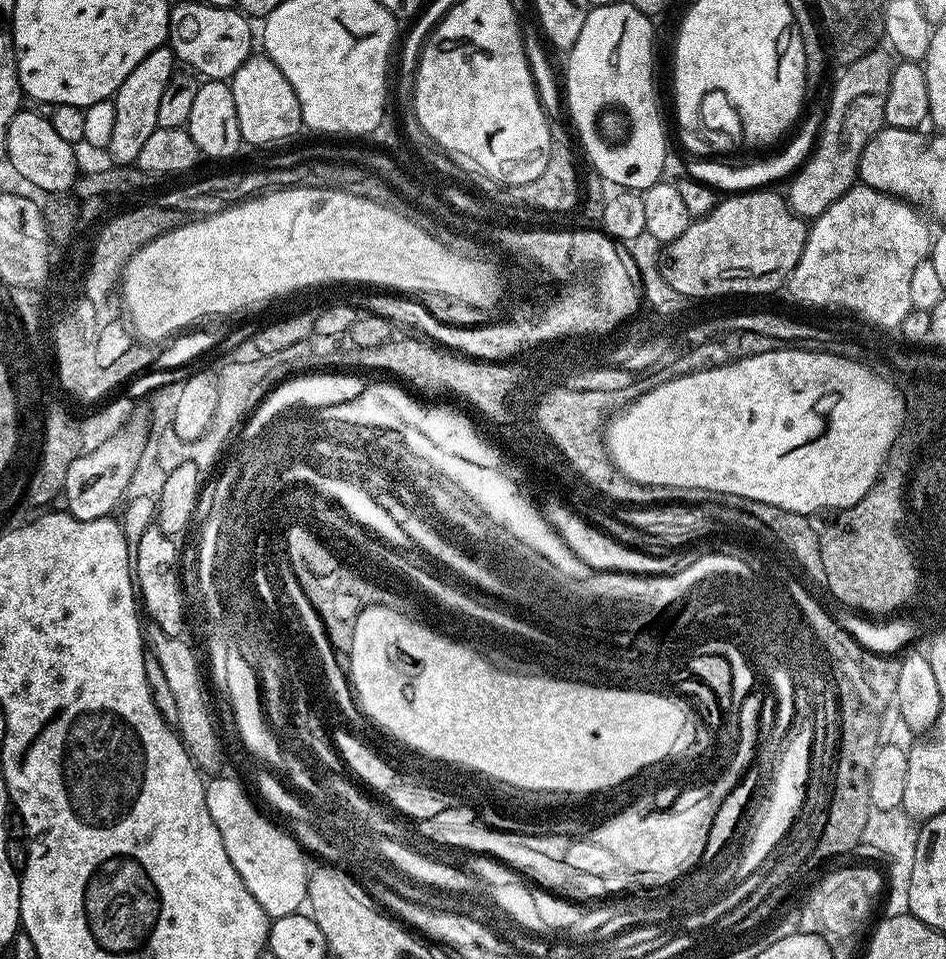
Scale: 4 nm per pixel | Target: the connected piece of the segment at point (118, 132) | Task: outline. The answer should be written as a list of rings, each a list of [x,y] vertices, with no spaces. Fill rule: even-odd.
[[[165,46],[155,48],[122,82],[122,86],[115,94],[114,131],[106,149],[107,155],[112,155],[111,163],[135,165],[138,154],[142,154],[142,146],[146,146],[146,138],[154,134],[158,122],[158,105],[162,103],[162,90],[170,82],[170,78],[177,71],[178,61],[172,49]]]

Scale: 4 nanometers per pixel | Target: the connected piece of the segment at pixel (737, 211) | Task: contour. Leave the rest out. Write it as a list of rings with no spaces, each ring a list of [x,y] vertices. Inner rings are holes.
[[[753,190],[741,191],[735,194],[725,195],[721,204],[716,204],[704,217],[693,219],[686,230],[682,230],[682,234],[678,234],[678,238],[674,238],[667,244],[662,252],[662,273],[669,283],[669,286],[676,292],[677,297],[684,296],[768,296],[771,292],[776,292],[785,287],[788,283],[788,277],[792,275],[794,266],[798,266],[798,258],[802,258],[802,250],[806,246],[806,238],[808,237],[809,225],[801,218],[792,213],[792,207],[788,204],[787,199],[783,195],[780,196],[772,190]]]

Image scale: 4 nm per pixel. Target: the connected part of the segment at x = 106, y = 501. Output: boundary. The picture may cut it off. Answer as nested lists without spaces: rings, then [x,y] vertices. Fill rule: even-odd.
[[[134,416],[121,431],[72,460],[66,475],[62,500],[65,500],[65,509],[74,518],[79,521],[94,521],[111,513],[110,510],[127,490],[144,454],[149,428],[146,422],[145,424],[139,416]]]

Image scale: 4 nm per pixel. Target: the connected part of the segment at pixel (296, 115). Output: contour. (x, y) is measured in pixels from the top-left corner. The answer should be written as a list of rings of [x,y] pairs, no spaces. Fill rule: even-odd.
[[[253,54],[231,78],[234,94],[234,110],[238,110],[240,139],[248,144],[276,144],[279,140],[288,140],[304,128],[302,110],[294,86],[286,82],[286,74],[274,66],[269,56]]]

